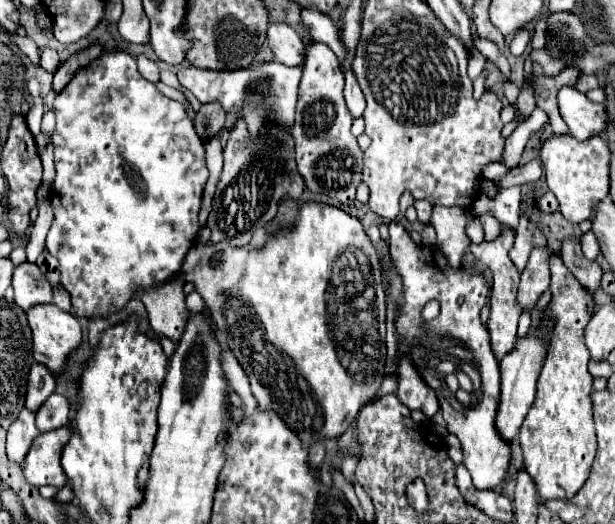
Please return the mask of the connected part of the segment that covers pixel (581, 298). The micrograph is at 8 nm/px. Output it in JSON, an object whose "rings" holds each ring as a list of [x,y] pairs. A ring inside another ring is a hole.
{"rings":[[[560,256],[550,260],[552,302],[542,310],[544,320],[554,318],[550,346],[538,376],[536,400],[520,428],[524,468],[536,484],[542,500],[570,498],[582,488],[596,454],[592,420],[592,376],[588,372],[590,352],[584,344],[584,328],[594,312],[594,296],[574,278]]]}

